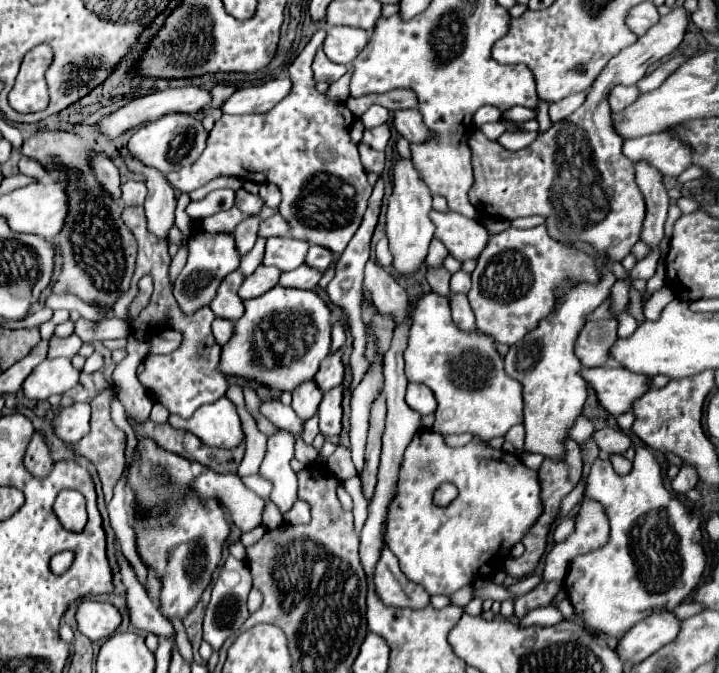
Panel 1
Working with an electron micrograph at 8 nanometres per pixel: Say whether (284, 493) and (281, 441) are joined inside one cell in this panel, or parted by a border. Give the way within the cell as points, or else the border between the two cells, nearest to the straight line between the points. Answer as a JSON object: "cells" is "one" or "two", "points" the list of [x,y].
{"cells":"one","points":[[273,467]]}

